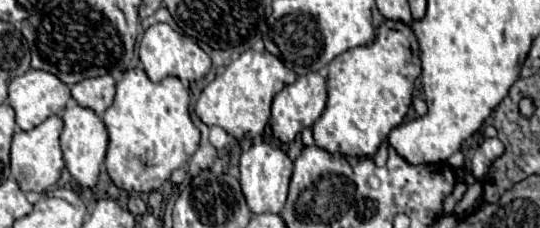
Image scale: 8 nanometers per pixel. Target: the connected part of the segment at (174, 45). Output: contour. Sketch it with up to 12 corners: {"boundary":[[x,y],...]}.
{"boundary":[[167,23],[139,45],[147,77],[199,81],[209,55]]}

